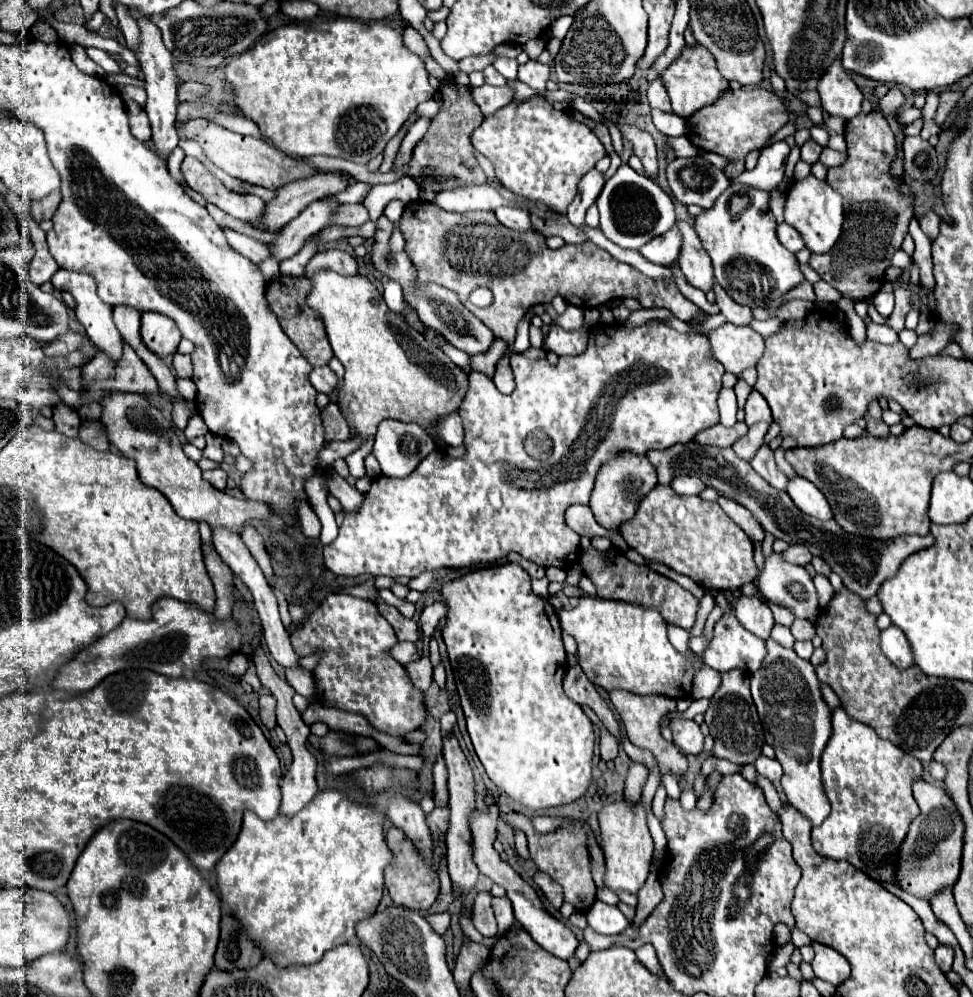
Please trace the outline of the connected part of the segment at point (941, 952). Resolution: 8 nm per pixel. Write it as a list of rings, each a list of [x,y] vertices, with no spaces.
[[[940,944],[936,950],[934,950],[934,958],[936,958],[936,964],[940,966],[940,970],[944,974],[948,974],[952,970],[952,960],[954,960],[954,952],[950,946],[944,946]]]

